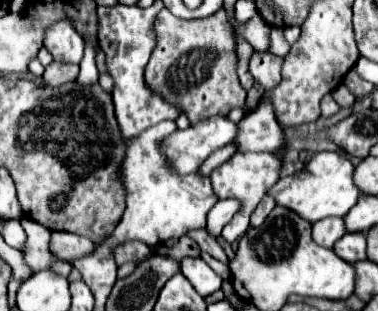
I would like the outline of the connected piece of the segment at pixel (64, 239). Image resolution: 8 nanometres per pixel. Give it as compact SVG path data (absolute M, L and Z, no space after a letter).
M52 231L50 248L58 258L82 258L86 254L94 252L92 240L86 240L84 236L68 234L68 232Z

